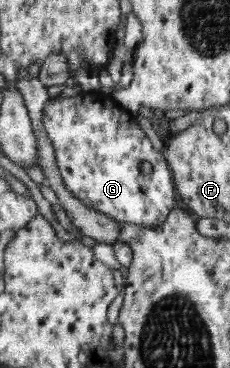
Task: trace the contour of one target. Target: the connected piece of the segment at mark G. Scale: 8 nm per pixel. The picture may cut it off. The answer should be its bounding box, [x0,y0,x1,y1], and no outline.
[43,89,174,227]

